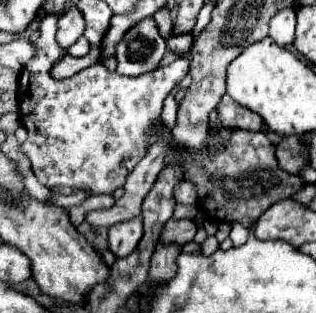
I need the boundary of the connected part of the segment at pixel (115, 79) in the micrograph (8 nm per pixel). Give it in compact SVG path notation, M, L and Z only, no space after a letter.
M46 16L40 22L40 38L36 40L38 54L24 66L24 72L20 72L18 78L20 118L22 126L30 132L28 140L22 144L22 150L30 158L40 184L48 186L50 190L58 186L70 186L74 190L84 190L86 194L110 196L116 188L126 184L126 178L134 170L136 162L148 152L148 136L154 130L154 122L160 120L164 98L186 76L188 60L180 58L168 66L160 66L154 72L136 78L120 76L118 72L112 74L104 64L94 64L80 70L72 78L56 80L52 78L50 70L56 62L60 62L60 58L66 56L66 50L56 42L56 22L58 16Z

